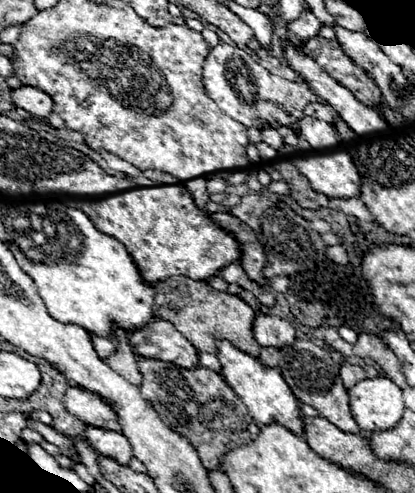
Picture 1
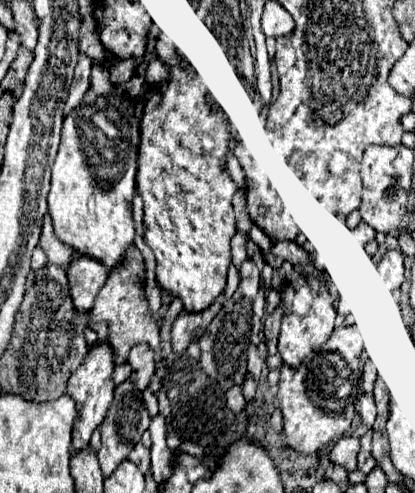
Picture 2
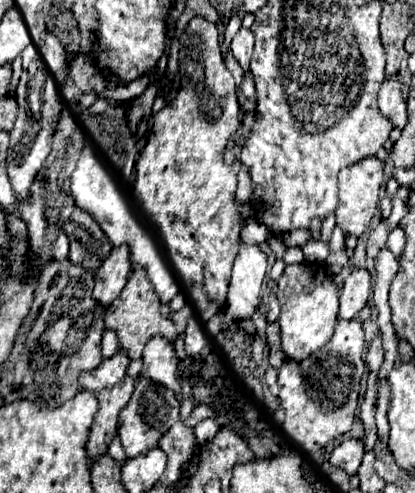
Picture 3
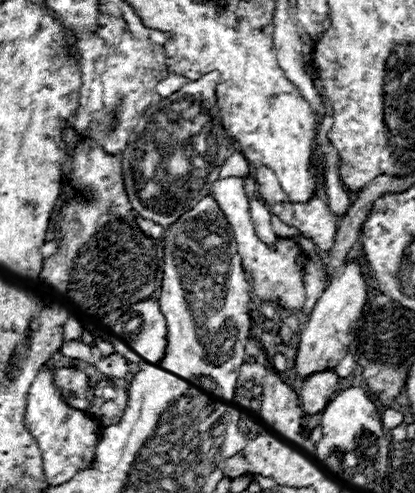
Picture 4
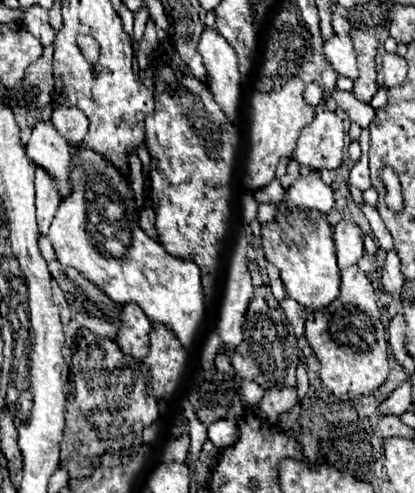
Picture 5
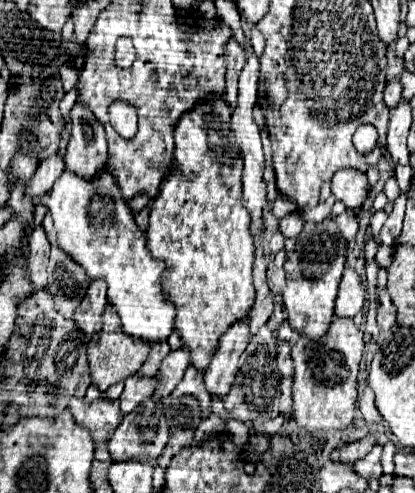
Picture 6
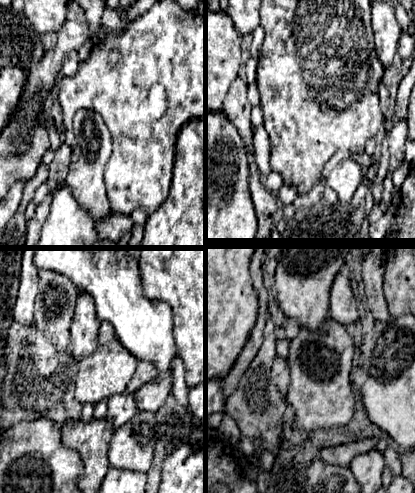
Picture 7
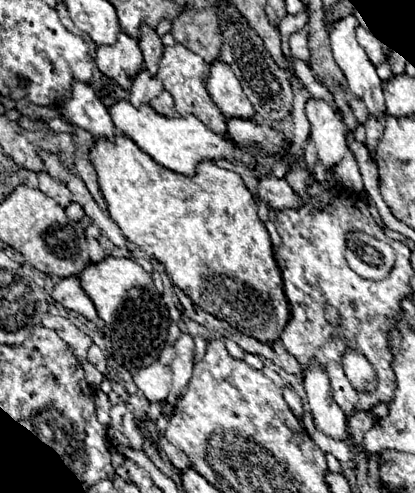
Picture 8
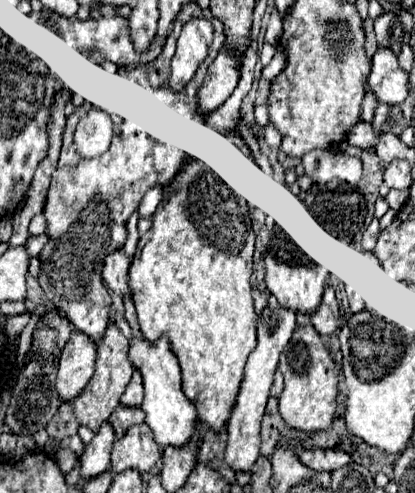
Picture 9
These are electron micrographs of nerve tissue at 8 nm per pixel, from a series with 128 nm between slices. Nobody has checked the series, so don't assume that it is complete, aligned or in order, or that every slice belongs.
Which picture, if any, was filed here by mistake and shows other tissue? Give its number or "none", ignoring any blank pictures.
4

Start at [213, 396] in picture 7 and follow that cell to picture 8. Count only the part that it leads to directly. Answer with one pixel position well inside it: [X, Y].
[83, 110]

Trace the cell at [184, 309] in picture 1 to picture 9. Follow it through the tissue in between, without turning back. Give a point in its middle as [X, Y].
[92, 407]

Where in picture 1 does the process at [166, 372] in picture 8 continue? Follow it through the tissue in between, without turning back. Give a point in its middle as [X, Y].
[242, 88]

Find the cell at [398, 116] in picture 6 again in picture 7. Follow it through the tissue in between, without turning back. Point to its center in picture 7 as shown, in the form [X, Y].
[398, 136]

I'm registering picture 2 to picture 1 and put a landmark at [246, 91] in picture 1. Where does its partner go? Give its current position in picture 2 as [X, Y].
[387, 190]

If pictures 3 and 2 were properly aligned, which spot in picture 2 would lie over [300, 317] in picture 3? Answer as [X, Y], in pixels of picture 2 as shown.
[294, 318]

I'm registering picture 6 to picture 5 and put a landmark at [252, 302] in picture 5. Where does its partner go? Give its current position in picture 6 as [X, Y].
[255, 325]

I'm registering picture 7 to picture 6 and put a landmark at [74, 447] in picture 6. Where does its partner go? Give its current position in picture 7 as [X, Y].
[69, 451]

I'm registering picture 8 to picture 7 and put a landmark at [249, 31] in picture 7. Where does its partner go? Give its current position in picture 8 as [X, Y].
[321, 424]

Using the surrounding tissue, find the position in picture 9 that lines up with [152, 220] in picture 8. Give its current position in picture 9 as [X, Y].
[226, 308]

